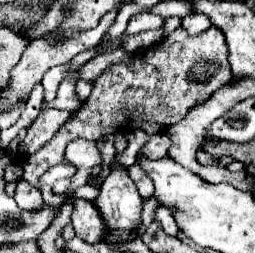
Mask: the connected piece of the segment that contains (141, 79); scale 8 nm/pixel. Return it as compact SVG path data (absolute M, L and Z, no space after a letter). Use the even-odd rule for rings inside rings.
M211 26L199 36L189 36L183 28L177 28L157 46L153 44L135 54L131 64L113 64L93 80L95 88L91 96L85 100L83 108L61 126L55 138L33 156L23 156L23 180L39 188L39 176L63 160L67 142L75 138L97 140L115 134L117 128L139 128L147 134L157 134L181 122L193 106L233 80L225 52L225 34L219 28Z

